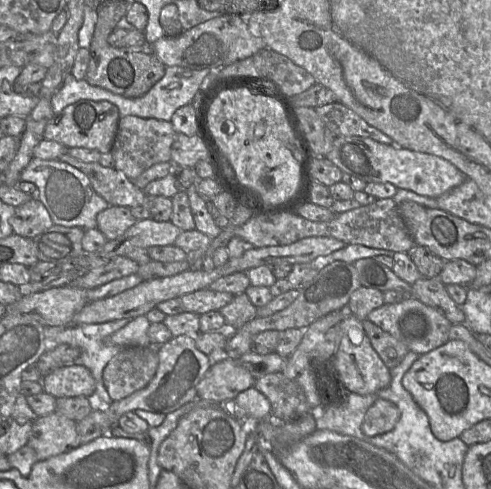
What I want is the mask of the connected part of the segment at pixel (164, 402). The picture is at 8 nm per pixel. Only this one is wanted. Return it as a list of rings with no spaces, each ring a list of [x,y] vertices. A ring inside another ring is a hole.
[[[180,335],[160,346],[155,346],[158,352],[159,363],[156,373],[149,384],[131,395],[113,401],[109,405],[99,405],[106,409],[107,415],[114,425],[119,418],[137,409],[152,413],[171,413],[186,403],[197,398],[197,386],[213,363],[212,357],[201,352],[195,343],[195,337]]]

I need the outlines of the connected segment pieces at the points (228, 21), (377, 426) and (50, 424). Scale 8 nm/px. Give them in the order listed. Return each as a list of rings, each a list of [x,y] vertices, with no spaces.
[[[222,15],[200,23],[178,36],[164,36],[146,47],[166,67],[179,66],[190,70],[223,68],[250,57],[265,48],[261,38],[253,35],[245,17]]]
[[[378,398],[365,413],[362,431],[368,437],[390,432],[400,417],[401,412],[393,402]]]
[[[56,411],[37,417],[27,445],[36,451],[38,460],[68,452],[81,445],[76,424]]]

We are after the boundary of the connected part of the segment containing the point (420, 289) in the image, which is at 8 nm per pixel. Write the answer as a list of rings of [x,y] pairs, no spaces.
[[[421,277],[412,284],[412,295],[440,311],[452,324],[465,324],[462,307],[450,297],[446,285],[438,278]]]

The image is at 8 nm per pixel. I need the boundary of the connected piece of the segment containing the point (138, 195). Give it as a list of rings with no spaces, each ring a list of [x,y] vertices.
[[[63,154],[59,160],[88,176],[94,190],[111,206],[136,207],[146,205],[146,194],[123,172],[116,168],[104,167],[98,162],[83,162]]]

